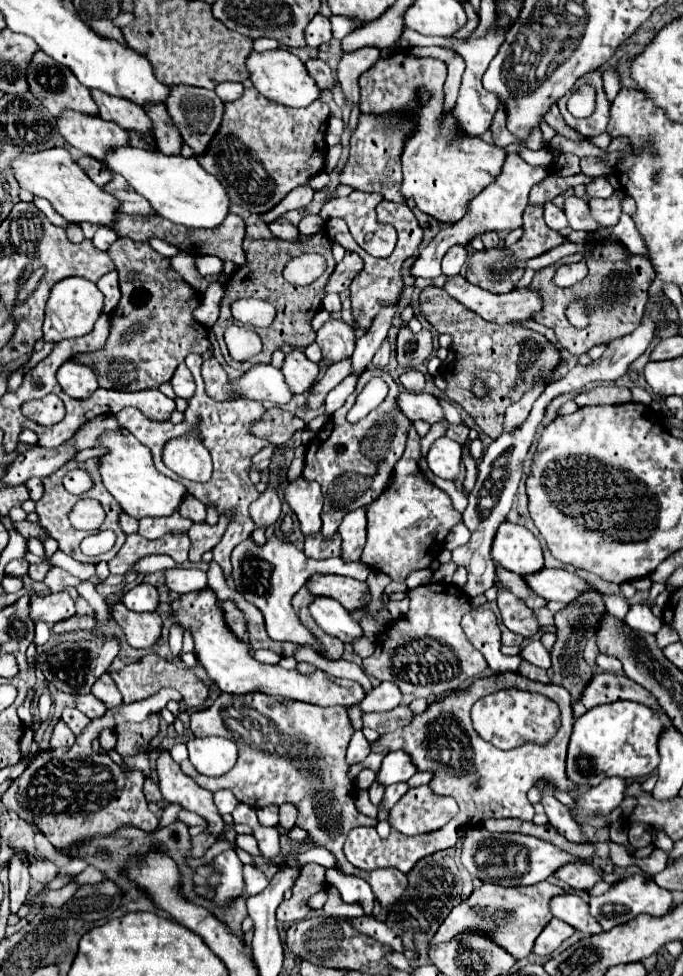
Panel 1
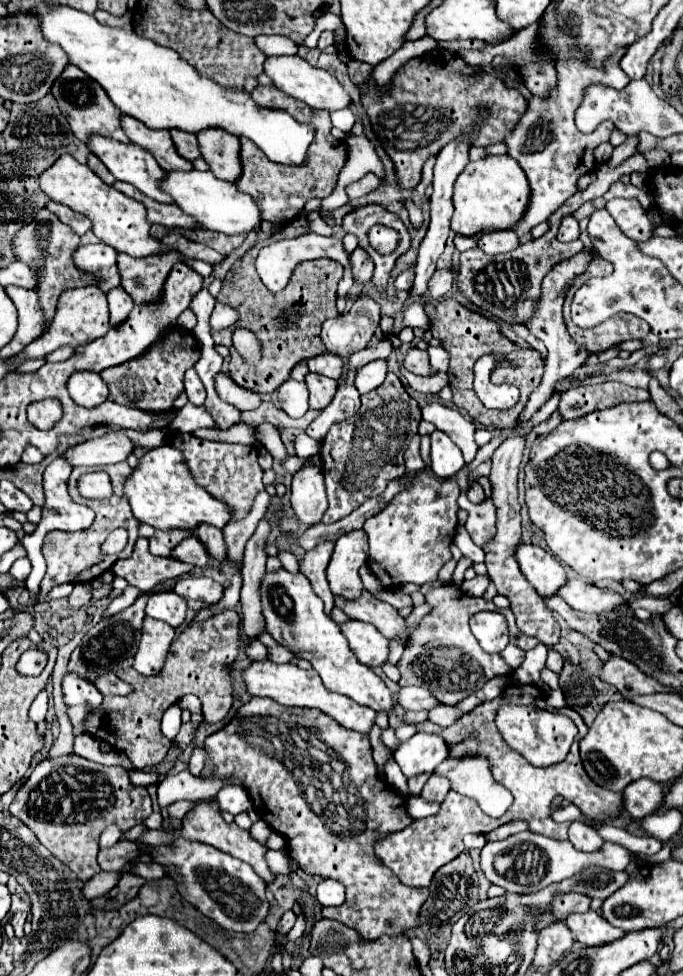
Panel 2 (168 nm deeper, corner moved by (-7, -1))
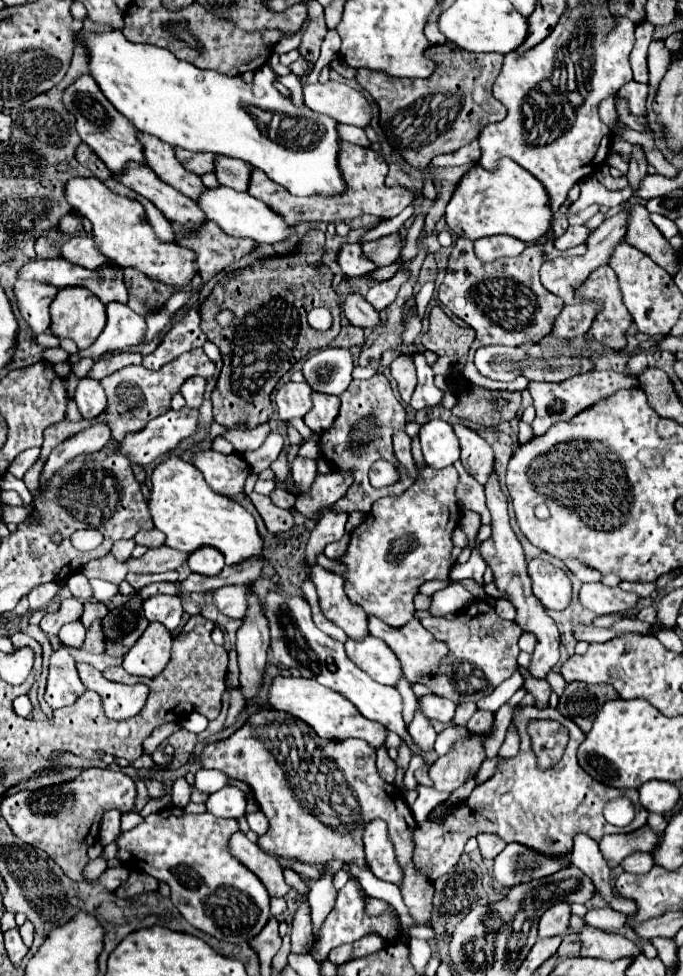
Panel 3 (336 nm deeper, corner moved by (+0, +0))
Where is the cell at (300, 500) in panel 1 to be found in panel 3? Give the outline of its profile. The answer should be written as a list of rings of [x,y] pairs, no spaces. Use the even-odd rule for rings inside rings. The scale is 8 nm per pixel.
[[[295,457],[293,463],[291,463],[291,475],[293,475],[293,481],[299,483],[303,491],[307,491],[313,485],[313,479],[317,475],[317,463],[315,463],[315,459]]]

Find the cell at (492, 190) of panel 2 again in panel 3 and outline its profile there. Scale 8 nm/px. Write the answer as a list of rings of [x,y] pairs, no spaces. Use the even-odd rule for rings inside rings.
[[[501,159],[497,171],[485,171],[481,165],[475,165],[457,185],[445,215],[447,225],[459,237],[475,241],[491,235],[511,235],[525,243],[545,237],[551,231],[551,219],[549,193],[541,187],[541,181],[511,159]]]

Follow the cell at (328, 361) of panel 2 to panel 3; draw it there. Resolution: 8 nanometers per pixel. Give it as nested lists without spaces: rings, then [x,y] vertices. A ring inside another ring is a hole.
[[[327,347],[303,361],[303,375],[311,391],[341,395],[353,381],[351,371],[355,367],[355,357],[349,349]]]

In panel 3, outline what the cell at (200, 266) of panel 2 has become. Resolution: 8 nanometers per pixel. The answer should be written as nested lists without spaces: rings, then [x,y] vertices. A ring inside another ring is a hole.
[[[95,177],[71,179],[67,183],[65,195],[67,195],[69,203],[75,209],[79,209],[79,213],[93,223],[93,237],[95,237],[101,253],[107,255],[109,259],[113,259],[117,265],[133,267],[133,269],[141,271],[143,275],[147,275],[149,279],[155,279],[155,281],[161,281],[161,283],[173,285],[173,287],[187,285],[195,277],[195,273],[197,273],[195,253],[177,243],[161,241],[153,233],[153,229],[147,221],[145,209],[139,201],[113,193]]]

